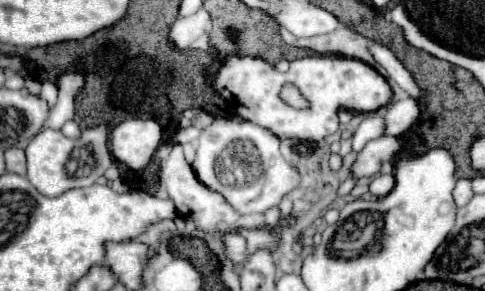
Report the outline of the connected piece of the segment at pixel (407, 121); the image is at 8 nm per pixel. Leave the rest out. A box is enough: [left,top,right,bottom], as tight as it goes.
[384,98,420,136]

